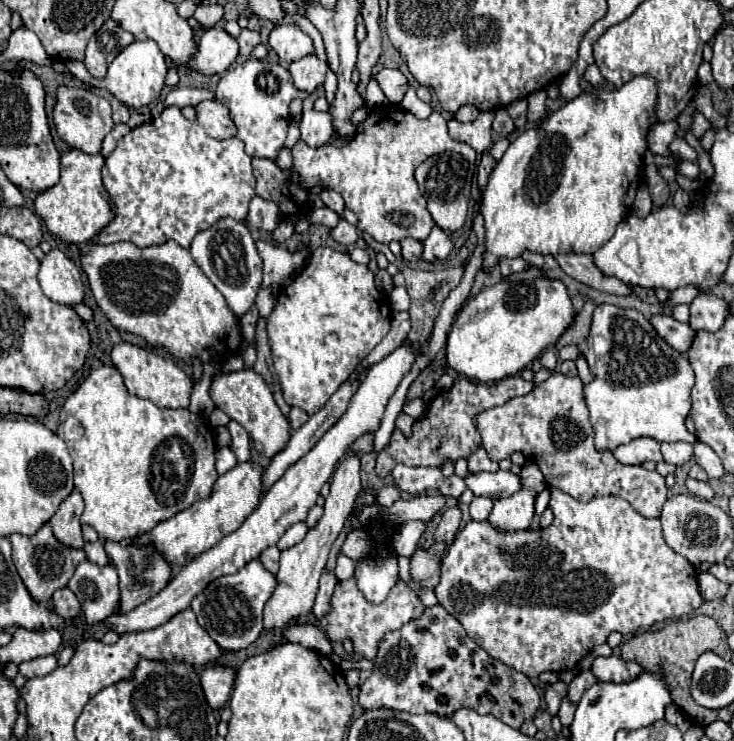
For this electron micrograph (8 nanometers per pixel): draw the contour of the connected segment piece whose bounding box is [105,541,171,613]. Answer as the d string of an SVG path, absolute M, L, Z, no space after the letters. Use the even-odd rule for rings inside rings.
M105 541L105 549L109 557L113 559L117 573L119 573L119 587L121 587L121 613L127 613L141 603L145 603L149 597L157 595L171 579L171 567L169 563L153 549L153 547L133 547L131 543L113 543Z

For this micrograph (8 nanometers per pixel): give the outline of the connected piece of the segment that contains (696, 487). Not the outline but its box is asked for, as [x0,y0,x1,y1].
[685,477,713,499]

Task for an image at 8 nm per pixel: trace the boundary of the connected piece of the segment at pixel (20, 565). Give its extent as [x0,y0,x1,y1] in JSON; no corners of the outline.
[9,523,85,603]

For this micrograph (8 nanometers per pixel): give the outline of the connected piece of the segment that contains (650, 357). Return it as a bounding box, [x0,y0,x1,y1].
[583,303,697,451]

